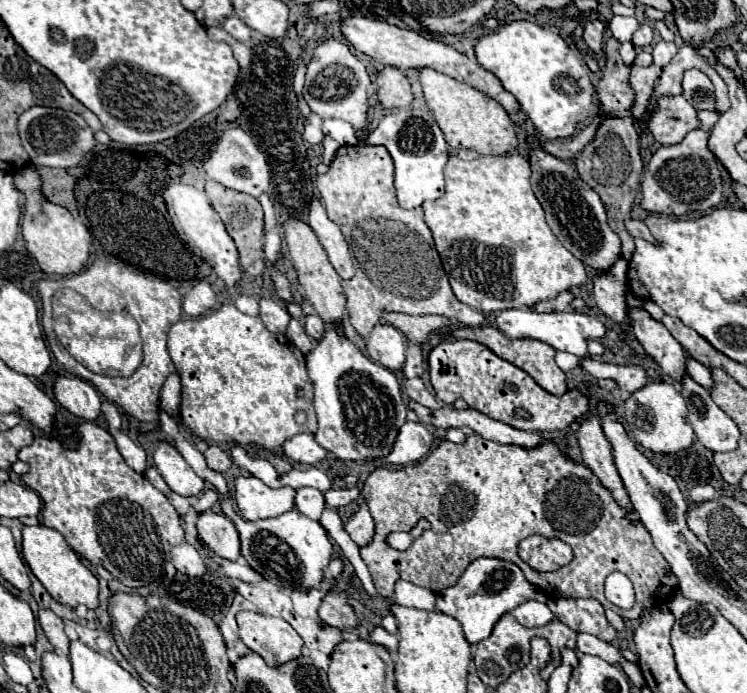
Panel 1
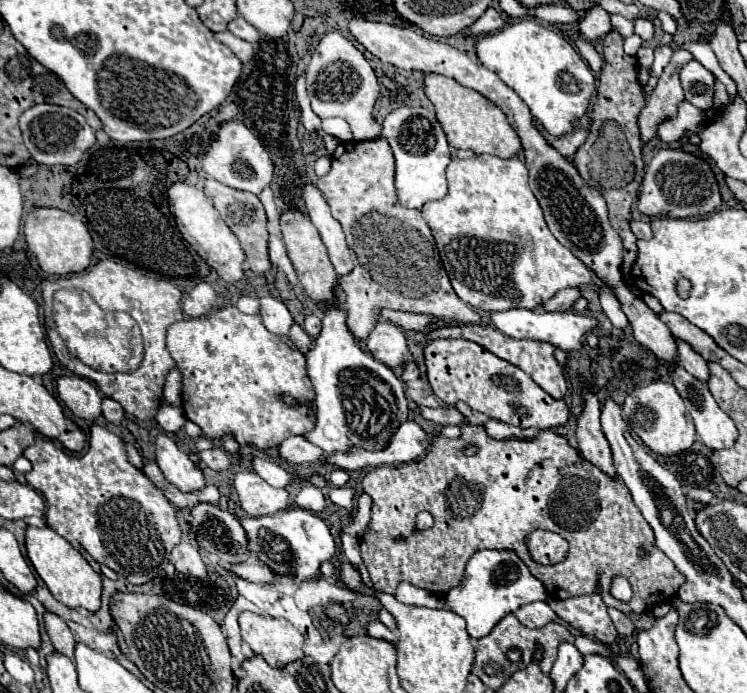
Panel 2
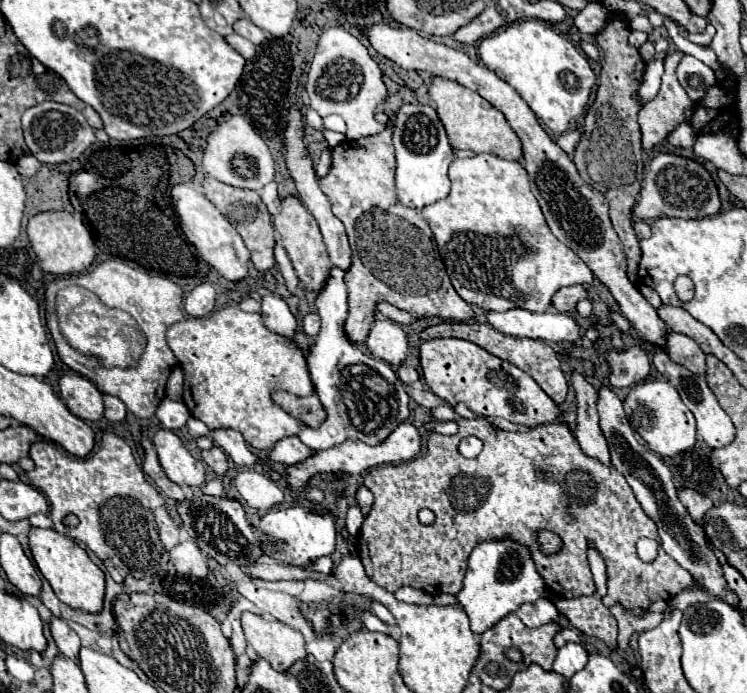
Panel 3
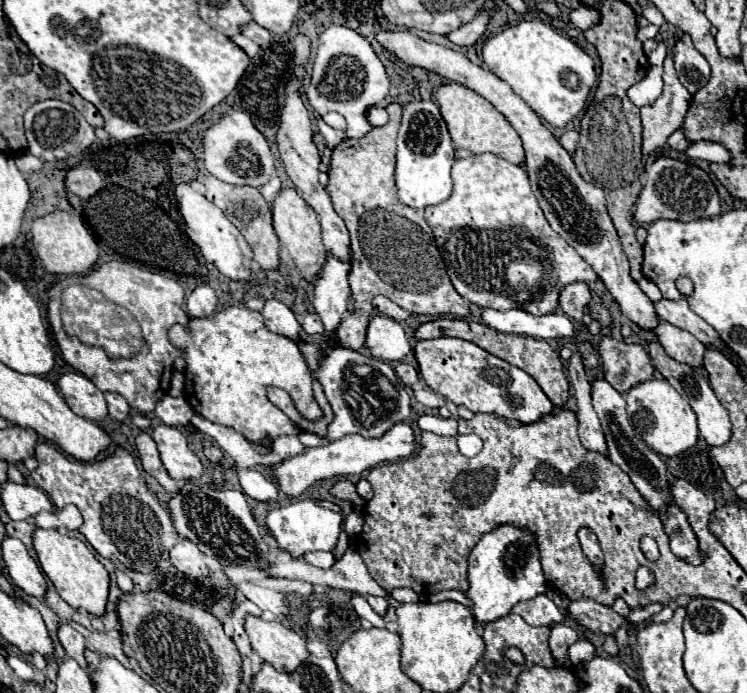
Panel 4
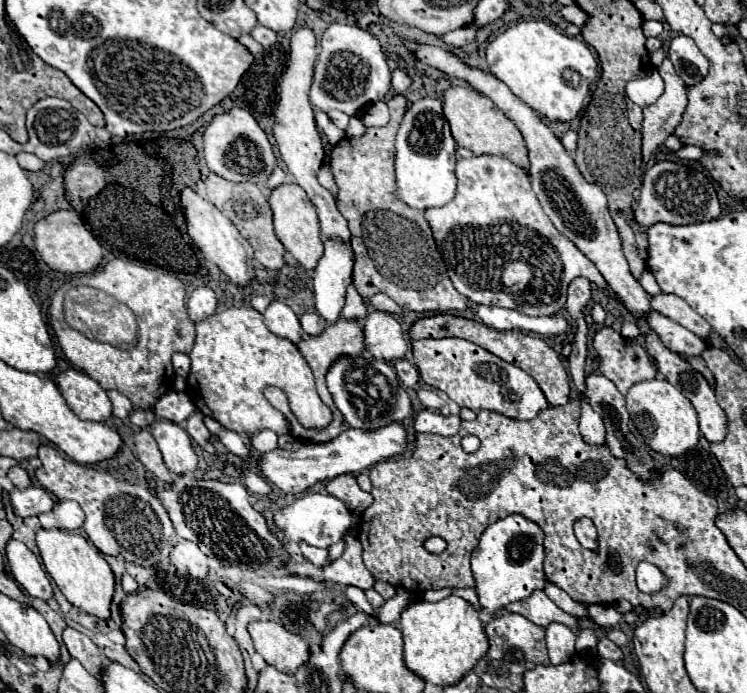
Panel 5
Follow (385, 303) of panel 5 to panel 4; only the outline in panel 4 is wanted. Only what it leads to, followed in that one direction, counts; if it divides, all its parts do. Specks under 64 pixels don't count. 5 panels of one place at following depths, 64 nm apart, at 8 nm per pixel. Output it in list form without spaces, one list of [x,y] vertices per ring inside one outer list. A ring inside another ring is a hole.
[[[376,296],[374,298],[374,310],[376,312],[380,312],[380,314],[384,314],[384,316],[390,316],[390,318],[394,318],[394,320],[406,320],[408,318],[408,312],[406,310],[402,310],[398,304],[394,304],[392,300],[388,300],[386,296]]]

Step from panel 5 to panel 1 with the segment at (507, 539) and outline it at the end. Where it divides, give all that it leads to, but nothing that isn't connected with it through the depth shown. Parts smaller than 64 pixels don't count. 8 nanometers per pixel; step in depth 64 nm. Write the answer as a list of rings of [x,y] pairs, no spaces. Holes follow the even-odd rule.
[[[482,556],[480,560],[474,560],[472,564],[468,564],[468,568],[464,570],[464,574],[460,576],[456,586],[438,594],[436,608],[440,612],[450,614],[456,620],[460,620],[464,634],[466,634],[466,640],[470,644],[476,644],[476,642],[488,638],[494,624],[504,614],[508,614],[516,606],[524,604],[524,600],[546,602],[546,596],[540,592],[540,588],[530,584],[524,578],[524,572],[516,564],[512,564],[510,560],[496,560],[496,558]]]

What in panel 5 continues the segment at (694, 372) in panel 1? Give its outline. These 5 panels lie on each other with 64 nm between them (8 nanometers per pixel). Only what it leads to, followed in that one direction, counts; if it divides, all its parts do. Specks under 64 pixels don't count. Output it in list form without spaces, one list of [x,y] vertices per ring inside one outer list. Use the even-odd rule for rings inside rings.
[[[656,310],[646,312],[644,318],[646,318],[648,326],[654,332],[658,332],[662,342],[680,356],[698,356],[706,348],[706,342],[700,336],[692,334],[690,330],[676,324],[674,320],[668,320],[668,316],[660,316],[660,312],[656,312]]]

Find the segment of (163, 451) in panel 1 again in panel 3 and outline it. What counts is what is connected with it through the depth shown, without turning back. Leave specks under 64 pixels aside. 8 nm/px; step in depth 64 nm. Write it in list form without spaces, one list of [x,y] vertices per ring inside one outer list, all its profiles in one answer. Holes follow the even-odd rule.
[[[160,428],[154,434],[154,448],[158,452],[158,460],[166,472],[166,476],[176,484],[200,486],[206,478],[204,464],[184,448],[182,440],[166,428]]]

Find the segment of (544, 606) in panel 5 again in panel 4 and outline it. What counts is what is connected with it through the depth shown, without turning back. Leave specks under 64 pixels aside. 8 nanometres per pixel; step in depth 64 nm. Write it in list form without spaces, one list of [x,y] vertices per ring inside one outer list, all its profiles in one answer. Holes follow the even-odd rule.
[[[546,594],[516,604],[512,612],[522,616],[532,626],[552,626],[564,622],[564,612]]]

